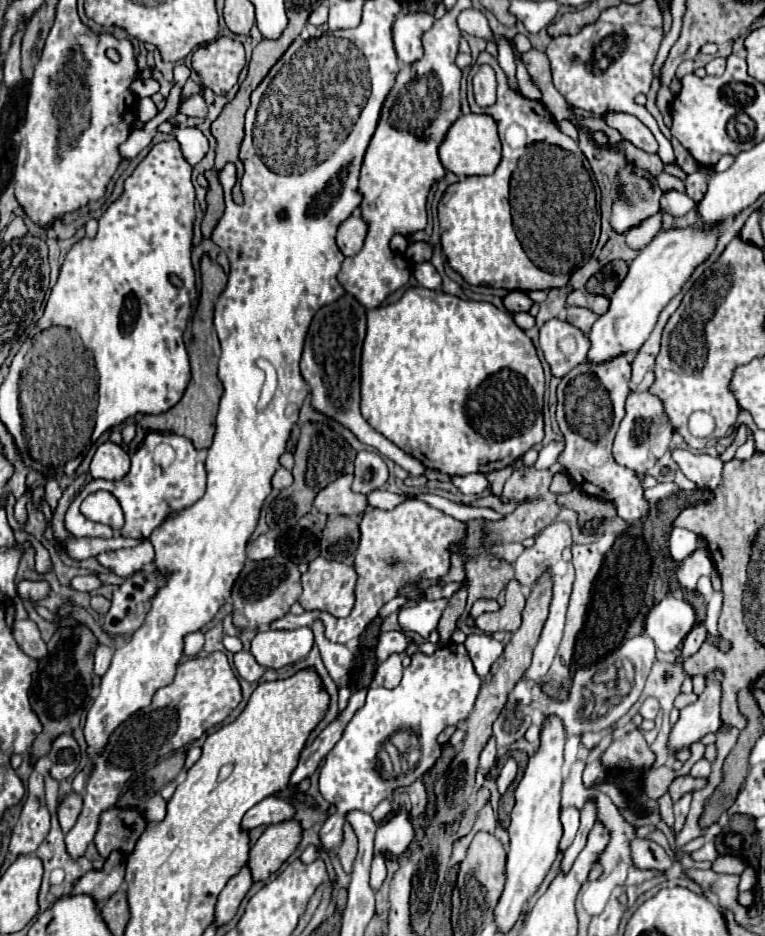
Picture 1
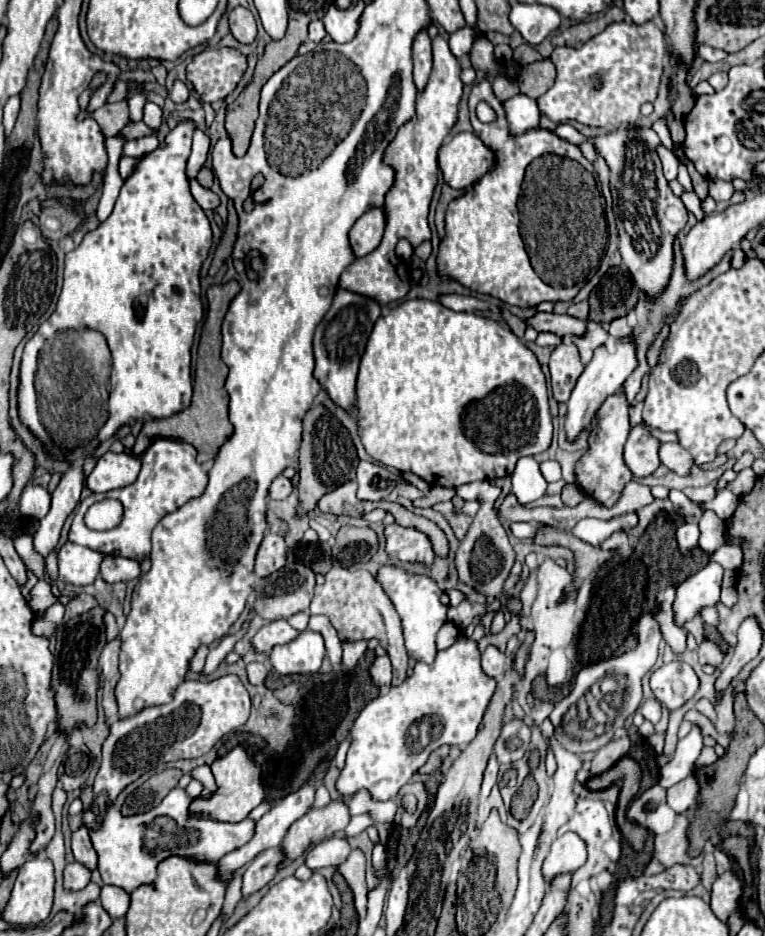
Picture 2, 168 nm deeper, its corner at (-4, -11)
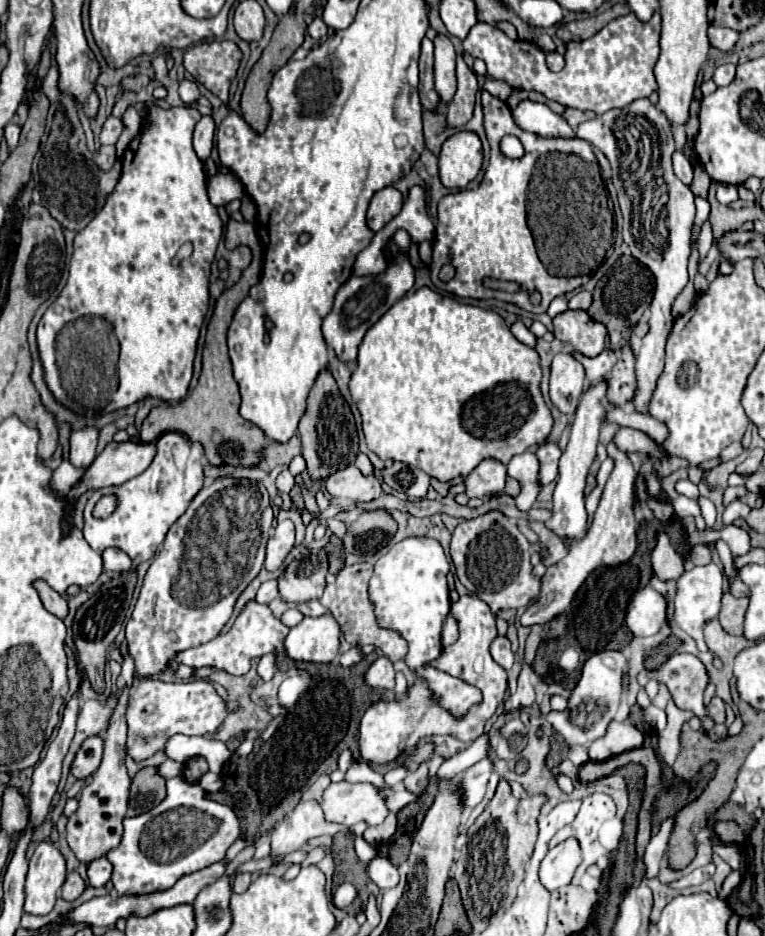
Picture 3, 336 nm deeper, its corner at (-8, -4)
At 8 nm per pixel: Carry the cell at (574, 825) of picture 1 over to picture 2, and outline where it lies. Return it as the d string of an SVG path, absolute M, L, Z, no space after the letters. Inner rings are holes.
M567 832L553 840L551 852L543 862L543 878L545 882L551 882L559 874L571 874L577 868L581 868L585 860L587 860L585 842L577 834Z

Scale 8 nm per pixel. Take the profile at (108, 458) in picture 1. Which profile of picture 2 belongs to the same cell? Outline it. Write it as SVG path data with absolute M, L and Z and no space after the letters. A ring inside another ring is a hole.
M105 452L99 458L95 470L87 476L87 488L91 492L109 492L115 488L129 486L137 480L139 470L141 470L139 458L127 452L121 454Z

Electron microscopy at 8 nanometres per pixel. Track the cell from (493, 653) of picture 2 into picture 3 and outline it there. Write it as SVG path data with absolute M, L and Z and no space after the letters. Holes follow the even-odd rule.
M497 635L491 643L491 655L495 659L495 663L499 663L505 671L511 669L513 665L513 651L511 651L511 643L507 637L501 637Z

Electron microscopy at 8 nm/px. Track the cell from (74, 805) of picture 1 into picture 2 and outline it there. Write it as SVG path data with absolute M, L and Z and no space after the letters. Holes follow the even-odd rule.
M79 828L77 832L73 832L73 840L71 840L71 848L73 848L73 856L79 864L83 864L87 870L95 870L97 868L97 852L91 844L89 832L85 828Z

